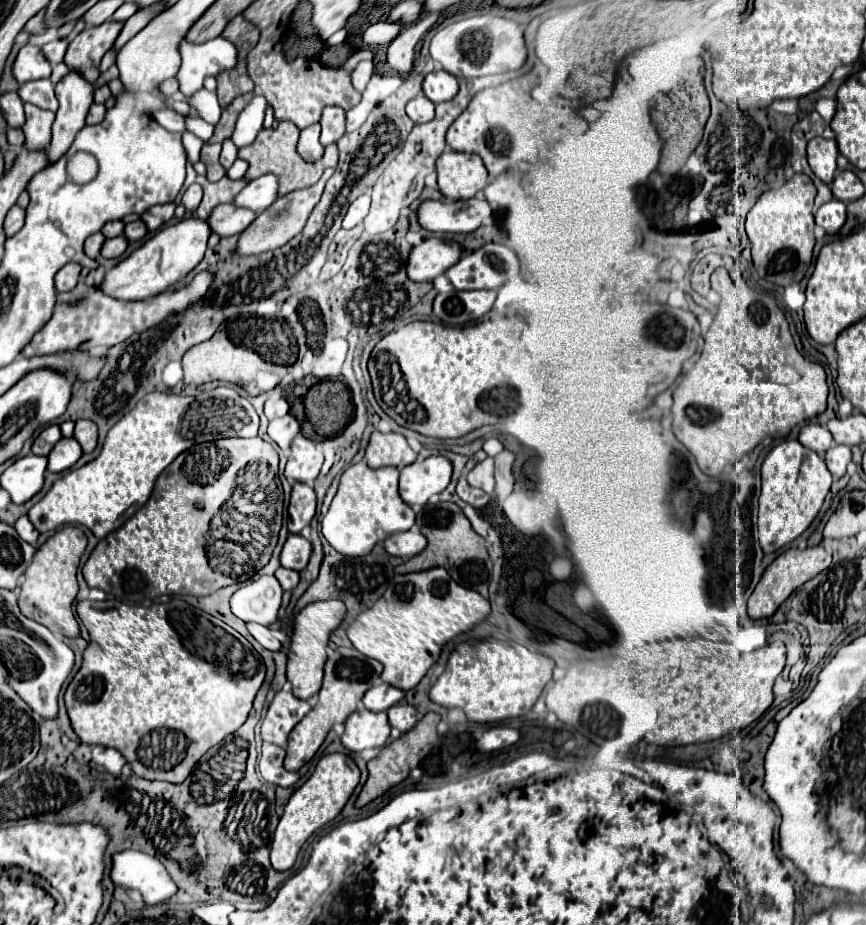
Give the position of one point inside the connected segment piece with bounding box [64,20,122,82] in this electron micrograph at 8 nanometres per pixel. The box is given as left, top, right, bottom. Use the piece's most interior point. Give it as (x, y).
(84, 54)

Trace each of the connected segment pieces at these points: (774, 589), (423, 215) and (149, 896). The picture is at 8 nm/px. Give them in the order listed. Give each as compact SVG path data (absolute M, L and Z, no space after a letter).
M810 546L806 550L798 550L798 548L790 548L788 552L780 554L764 572L762 580L758 582L754 594L750 596L748 600L748 616L750 618L766 618L766 616L772 616L778 606L798 588L802 586L804 582L808 582L810 578L814 578L818 572L826 570L832 562L832 556L828 552L824 552L822 546Z
M424 200L418 210L418 224L434 234L470 234L492 214L488 202L468 200Z
M124 850L112 858L112 880L116 886L128 886L142 892L146 904L170 900L178 886L168 876L166 868L152 856L138 850Z

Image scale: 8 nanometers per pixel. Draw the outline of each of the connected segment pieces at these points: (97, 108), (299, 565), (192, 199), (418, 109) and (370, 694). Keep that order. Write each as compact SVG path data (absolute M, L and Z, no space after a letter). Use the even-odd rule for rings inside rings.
M92 104L90 112L86 116L86 124L100 124L104 120L104 114L106 114L104 104Z
M290 534L284 548L282 548L282 554L280 554L280 564L284 568L290 568L290 570L304 570L308 560L310 560L310 552L312 552L312 544L310 540L306 540L304 536L300 534Z
M192 184L192 186L184 192L184 196L182 196L182 204L186 206L188 212L194 212L194 210L198 208L200 200L202 200L202 188L200 188L200 184Z
M416 96L414 100L408 102L406 106L406 114L410 116L410 120L414 124L420 124L420 122L430 122L434 118L434 104L424 96Z
M378 684L378 686L372 686L366 694L364 694L364 698L362 698L362 702L364 702L364 706L368 708L368 710L372 710L372 712L382 712L382 710L388 710L390 706L394 706L394 704L398 704L400 700L404 698L404 692L400 690L400 688L394 688L394 686L390 686L390 684Z

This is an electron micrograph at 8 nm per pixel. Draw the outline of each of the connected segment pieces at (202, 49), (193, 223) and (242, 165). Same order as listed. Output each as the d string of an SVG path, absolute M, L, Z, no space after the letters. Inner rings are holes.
M214 38L206 44L184 44L180 46L182 68L176 74L180 80L180 92L186 98L192 98L196 92L204 88L206 78L216 78L222 72L234 70L238 60L238 50L226 38Z
M190 218L166 226L158 234L154 234L148 242L144 242L138 250L134 250L128 258L124 258L120 264L108 270L98 290L122 302L150 300L152 296L168 292L204 258L208 236L210 236L210 228L206 220L198 220L198 218Z
M237 158L234 164L227 171L227 176L232 180L240 179L245 175L248 166L248 162Z

